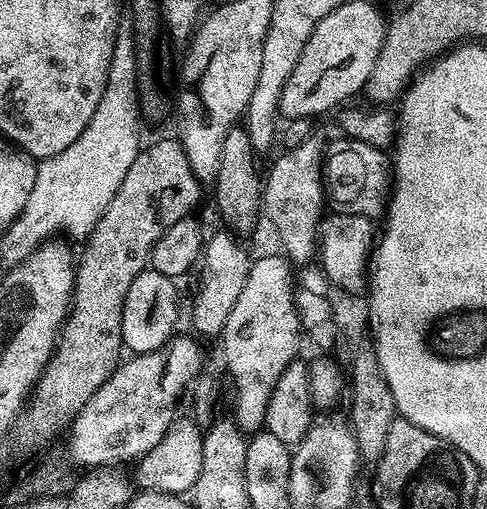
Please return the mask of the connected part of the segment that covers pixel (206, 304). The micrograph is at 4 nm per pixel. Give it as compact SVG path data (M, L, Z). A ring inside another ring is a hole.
M231 232L216 233L212 238L207 238L202 249L202 266L204 271L200 275L200 290L192 301L192 325L197 329L197 334L205 333L212 337L223 334L224 324L242 292L246 287L250 257L244 254L244 249L239 245L237 238Z

